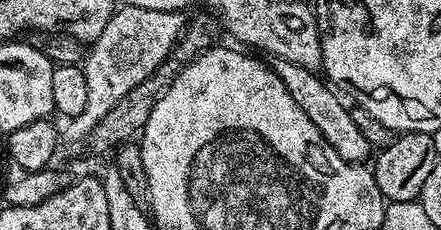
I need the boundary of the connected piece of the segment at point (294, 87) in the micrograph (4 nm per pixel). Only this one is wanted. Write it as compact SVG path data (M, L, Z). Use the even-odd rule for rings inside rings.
M276 60L273 68L281 83L285 83L289 95L293 95L293 103L297 103L297 107L301 107L305 115L309 115L309 123L313 123L313 127L321 131L325 143L329 143L329 147L333 147L333 151L337 151L341 159L363 163L367 156L372 156L371 144L365 139L365 135L361 135L361 127L357 127L352 110L343 106L344 98L316 70L281 60Z

